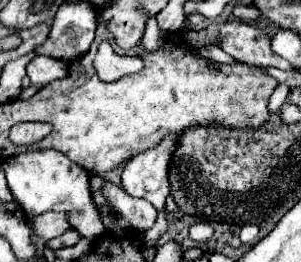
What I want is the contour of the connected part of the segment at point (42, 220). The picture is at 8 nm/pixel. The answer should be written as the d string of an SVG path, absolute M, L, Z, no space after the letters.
M44 213L44 215L38 215L36 219L30 221L30 229L40 239L50 241L50 239L62 235L68 229L68 225L64 223L64 215L60 215L60 213Z

